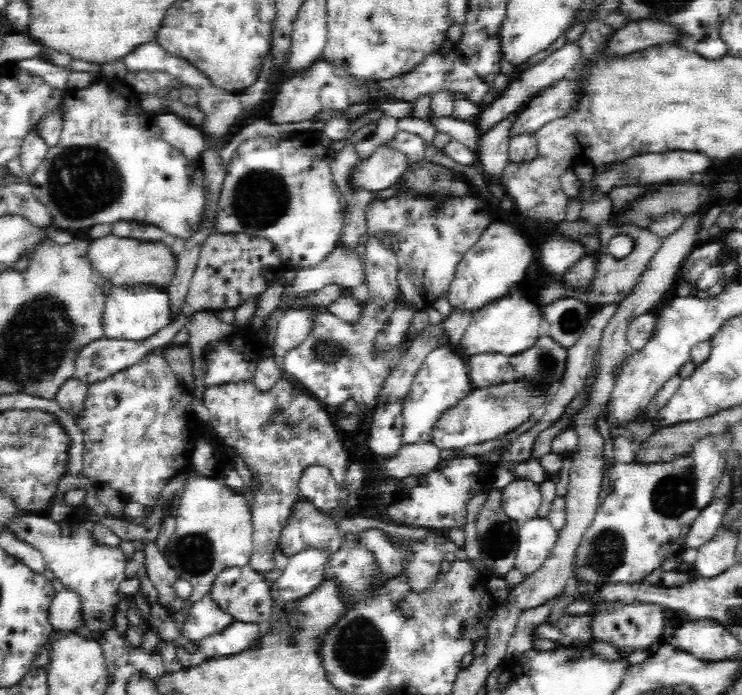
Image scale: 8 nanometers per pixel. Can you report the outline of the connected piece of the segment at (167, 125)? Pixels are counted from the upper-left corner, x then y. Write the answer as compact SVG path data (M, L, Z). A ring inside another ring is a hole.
M161 111L157 114L157 125L161 137L180 149L188 158L200 158L206 149L207 137L198 127L192 126L174 113Z

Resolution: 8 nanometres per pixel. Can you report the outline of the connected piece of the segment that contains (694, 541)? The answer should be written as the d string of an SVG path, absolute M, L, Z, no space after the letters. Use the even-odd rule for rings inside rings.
M725 498L712 500L706 508L701 509L697 518L691 523L690 529L684 538L683 550L696 550L706 544L718 529L721 529L722 512L726 510Z

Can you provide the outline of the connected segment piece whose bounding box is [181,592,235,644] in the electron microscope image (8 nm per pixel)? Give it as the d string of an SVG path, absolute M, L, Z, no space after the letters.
M208 592L191 606L181 633L196 644L210 634L220 632L234 619L232 615L219 609L219 605Z

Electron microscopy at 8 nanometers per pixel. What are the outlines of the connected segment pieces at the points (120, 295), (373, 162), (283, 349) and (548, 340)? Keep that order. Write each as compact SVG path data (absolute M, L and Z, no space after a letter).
M156 284L133 286L113 286L105 297L105 310L102 323L105 336L112 339L132 339L139 341L158 332L171 322L172 305L167 290Z
M382 145L377 148L365 163L358 162L353 167L352 183L355 186L361 186L377 192L379 190L386 190L386 188L394 186L406 174L407 170L412 168L412 162L403 152L396 150L388 145Z
M290 310L279 317L274 342L270 347L273 352L273 359L283 376L283 360L290 348L300 344L311 326L312 310Z
M550 335L540 336L536 339L532 348L527 348L524 352L508 357L508 372L506 372L508 376L506 382L524 384L528 392L536 393L538 397L542 395L544 397L543 404L546 405L552 393L561 385L566 363L567 348L556 342L556 339Z

